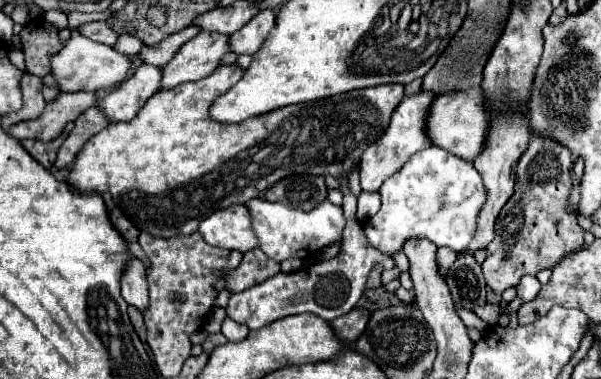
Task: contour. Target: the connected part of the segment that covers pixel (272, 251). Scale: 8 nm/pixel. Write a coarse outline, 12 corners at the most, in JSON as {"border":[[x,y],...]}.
{"border":[[247,201],[259,249],[281,263],[341,241],[343,211]]}

